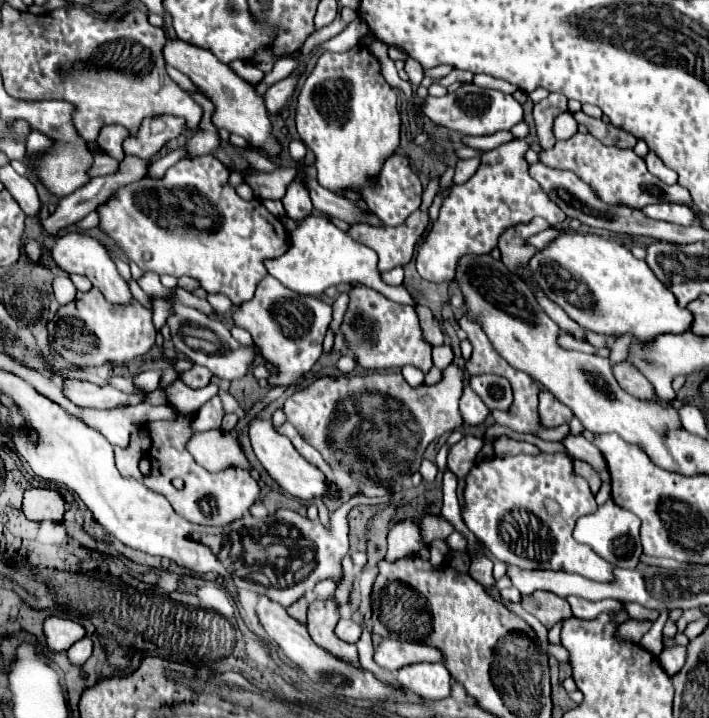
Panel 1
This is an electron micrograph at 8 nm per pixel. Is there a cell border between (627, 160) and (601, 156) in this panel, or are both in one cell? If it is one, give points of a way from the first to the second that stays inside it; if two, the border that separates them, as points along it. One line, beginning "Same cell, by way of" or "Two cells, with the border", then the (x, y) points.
Same cell, by way of (613, 164)

